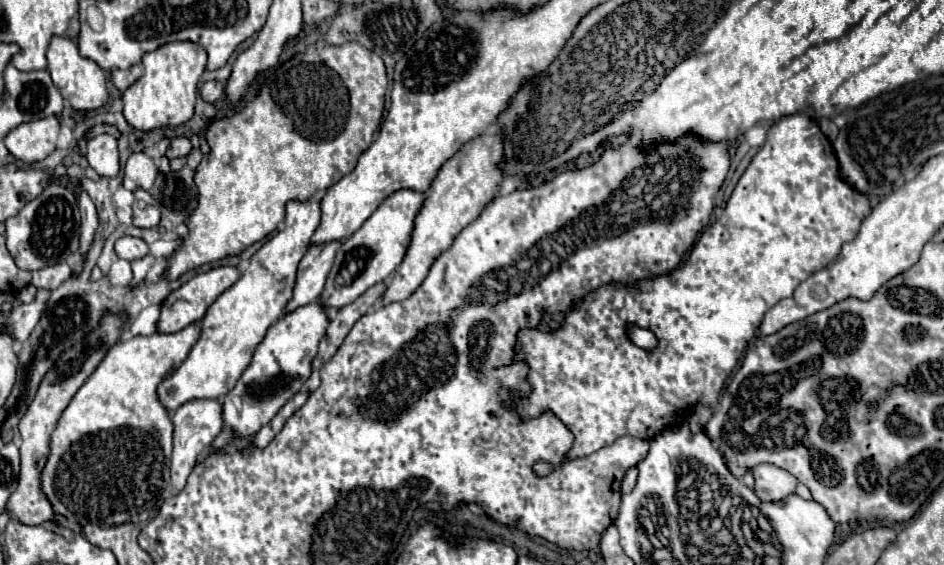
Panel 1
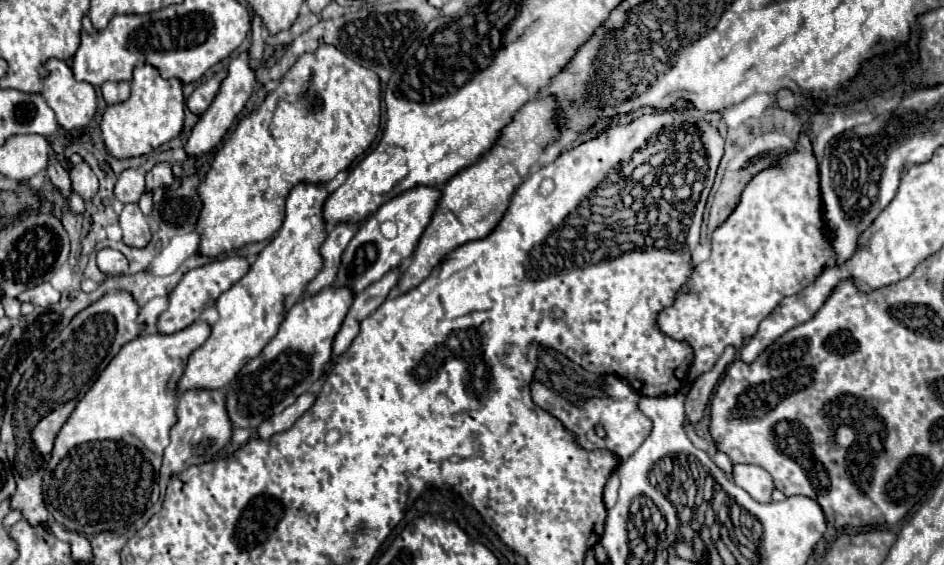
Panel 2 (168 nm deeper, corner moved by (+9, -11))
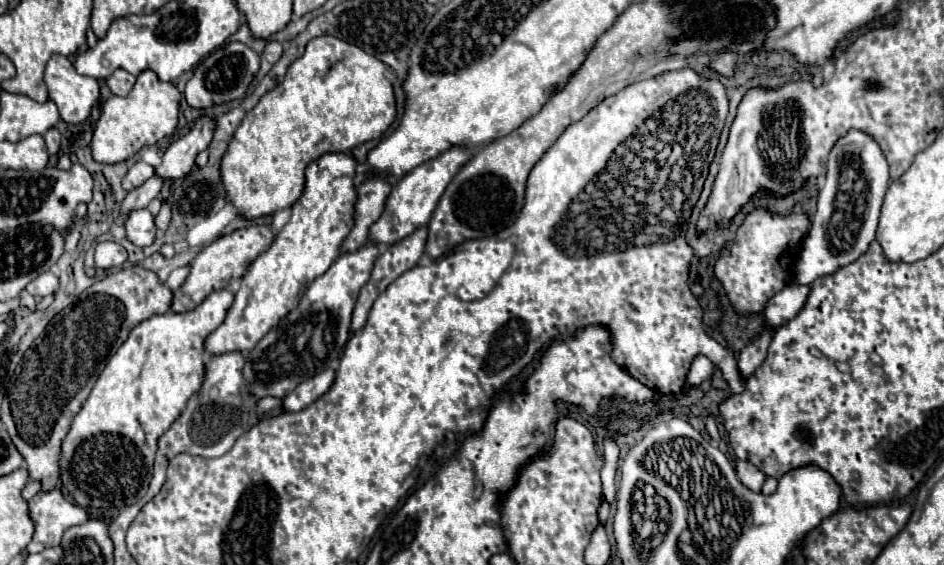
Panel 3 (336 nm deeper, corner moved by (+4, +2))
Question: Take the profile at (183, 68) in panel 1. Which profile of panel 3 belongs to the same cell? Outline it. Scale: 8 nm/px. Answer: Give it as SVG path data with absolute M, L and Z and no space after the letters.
M149 70L141 72L137 76L133 90L127 96L123 96L123 98L111 96L103 104L101 116L95 124L95 134L91 140L93 158L97 162L107 162L107 164L121 162L121 160L127 160L133 154L137 154L139 148L157 144L159 140L173 134L173 130L177 128L177 120L179 120L181 98L183 98L183 94L177 90L177 86L173 82L157 80L157 74L149 72Z

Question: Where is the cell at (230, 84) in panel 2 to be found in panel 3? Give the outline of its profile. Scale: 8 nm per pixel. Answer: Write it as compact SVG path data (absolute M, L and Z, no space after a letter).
M199 116L193 128L167 148L163 154L163 164L155 172L163 178L183 178L189 174L191 166L195 164L195 156L209 148L215 128L217 120L213 116Z

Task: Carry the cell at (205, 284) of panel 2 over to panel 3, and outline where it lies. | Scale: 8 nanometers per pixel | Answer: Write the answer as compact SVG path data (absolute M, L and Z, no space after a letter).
M249 226L249 228L235 230L231 234L225 234L225 236L217 238L213 244L205 246L191 262L191 272L189 272L187 280L173 292L171 310L173 312L189 312L189 310L197 308L211 292L225 290L233 278L241 278L245 274L247 266L261 252L265 252L271 246L271 242L273 242L273 234L267 226Z

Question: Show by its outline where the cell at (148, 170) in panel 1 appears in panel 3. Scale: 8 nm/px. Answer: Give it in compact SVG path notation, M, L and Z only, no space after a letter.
M139 160L139 162L135 162L135 164L129 168L129 172L125 174L125 178L123 178L123 188L129 192L129 190L141 186L141 184L143 184L147 178L151 178L153 174L155 174L153 166L149 166L149 164L145 164L143 160Z

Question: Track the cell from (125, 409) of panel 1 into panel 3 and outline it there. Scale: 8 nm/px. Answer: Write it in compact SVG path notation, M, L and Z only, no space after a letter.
M217 290L209 294L195 310L175 314L159 314L153 316L139 326L135 326L125 340L125 344L117 350L115 356L107 362L99 380L95 382L89 398L81 406L75 416L71 430L67 432L59 470L61 470L61 490L73 498L73 502L89 514L89 518L111 520L125 506L139 502L149 488L153 478L153 462L157 454L157 440L171 428L173 420L181 416L189 396L193 396L203 382L203 340L211 334L223 320L233 304L233 292Z

